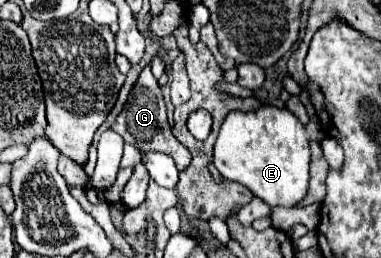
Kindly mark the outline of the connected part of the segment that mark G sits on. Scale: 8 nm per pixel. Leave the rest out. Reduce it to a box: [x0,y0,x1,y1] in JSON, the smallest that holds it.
[112,66,192,170]

